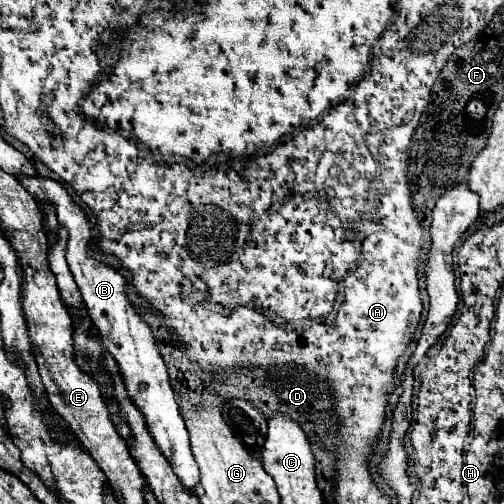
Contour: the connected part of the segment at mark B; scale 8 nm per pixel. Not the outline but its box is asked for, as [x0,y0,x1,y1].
[21,176,199,492]

